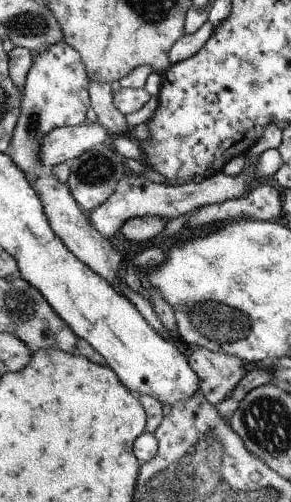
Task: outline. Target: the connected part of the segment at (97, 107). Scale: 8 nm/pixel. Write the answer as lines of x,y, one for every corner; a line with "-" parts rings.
91,79
90,93
91,108
95,111
98,122
109,130
111,138
123,134
131,136
125,115
115,108
111,83

